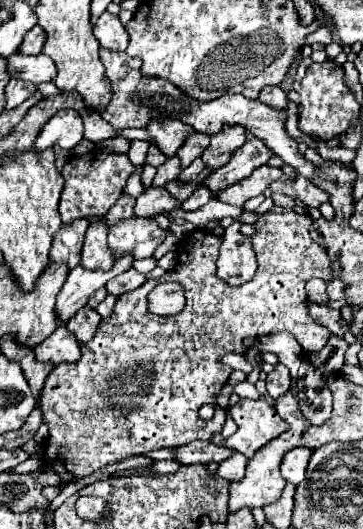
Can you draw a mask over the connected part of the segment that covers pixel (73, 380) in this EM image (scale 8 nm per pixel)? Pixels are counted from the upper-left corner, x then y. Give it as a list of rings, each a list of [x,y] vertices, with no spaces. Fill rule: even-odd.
[[[271,208],[255,222],[253,248],[257,254],[257,272],[251,282],[243,286],[229,286],[215,276],[215,262],[221,246],[221,238],[209,230],[195,230],[181,240],[179,266],[165,272],[159,280],[147,280],[137,290],[119,296],[109,318],[103,318],[97,332],[89,342],[81,344],[81,358],[73,364],[59,364],[49,374],[37,408],[43,412],[43,422],[49,426],[47,446],[43,458],[53,462],[53,470],[63,482],[75,482],[87,474],[123,458],[159,450],[177,448],[193,440],[211,440],[221,432],[225,424],[225,412],[217,410],[211,420],[201,420],[197,410],[203,404],[215,404],[215,396],[227,384],[229,366],[221,364],[225,352],[245,354],[243,340],[249,336],[265,336],[277,332],[289,332],[297,338],[307,354],[321,350],[329,340],[329,330],[317,324],[307,308],[307,280],[319,276],[325,282],[333,280],[331,262],[327,252],[309,236],[311,218],[307,214],[295,214],[293,210]],[[163,280],[179,282],[185,290],[187,304],[177,316],[155,316],[147,310],[147,294]]]

